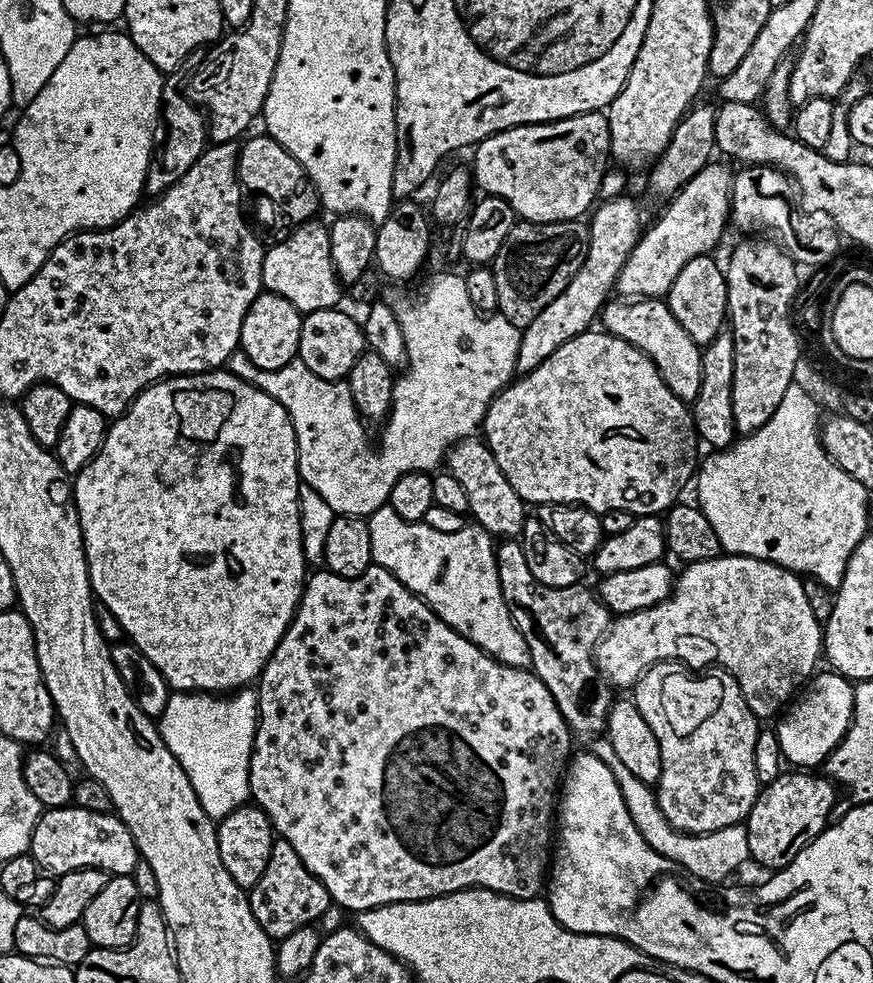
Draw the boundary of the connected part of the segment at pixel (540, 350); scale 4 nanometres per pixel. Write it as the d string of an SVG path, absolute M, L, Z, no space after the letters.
M628 194L616 196L595 205L591 213L592 221L588 224L588 249L580 260L580 269L566 282L566 290L554 298L542 310L538 310L538 318L530 322L521 331L518 358L516 359L517 373L527 374L530 370L538 370L558 346L570 342L578 334L589 331L592 324L597 323L605 304L609 303L616 287L616 279L634 246L642 235L640 224L640 204L631 200Z

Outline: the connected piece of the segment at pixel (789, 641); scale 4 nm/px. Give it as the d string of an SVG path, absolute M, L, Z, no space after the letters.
M721 554L712 560L693 560L685 563L681 568L684 569L678 572L678 575L675 577L672 585L672 593L668 595L667 600L658 602L646 610L617 615L609 623L608 631L596 643L594 655L596 658L597 673L603 679L607 680L613 689L619 690L619 688L631 689L636 681L644 675L645 670L653 668L655 664L661 662L677 660L687 664L693 670L704 670L709 666L717 664L736 679L738 686L742 690L742 694L746 698L746 706L750 706L750 710L757 718L772 716L777 711L776 716L797 695L796 687L800 683L803 685L817 671L816 659L821 659L822 656L822 624L821 621L816 621L816 612L812 609L811 602L808 601L808 592L804 589L805 581L789 568L783 568L777 564L772 564L769 560L759 560L753 556Z

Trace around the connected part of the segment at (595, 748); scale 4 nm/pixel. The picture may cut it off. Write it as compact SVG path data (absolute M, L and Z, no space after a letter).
M596 738L591 741L590 750L606 766L610 766L610 774L618 782L618 790L622 790L622 798L626 802L626 810L630 818L634 818L634 826L638 826L638 834L646 838L646 842L658 854L669 858L681 858L680 856L696 856L696 869L694 875L701 882L724 882L731 872L736 872L744 863L749 863L748 855L748 830L743 823L734 826L722 826L713 832L694 834L693 832L679 832L662 814L656 804L656 793L649 785L642 783L614 754L614 746L606 738Z

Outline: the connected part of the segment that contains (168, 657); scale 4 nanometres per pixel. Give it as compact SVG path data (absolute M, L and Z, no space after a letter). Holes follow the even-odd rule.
M191 372L191 373L190 373L190 375L188 375L188 376L170 376L170 377L167 377L167 378L165 378L165 379L162 379L162 380L157 380L157 381L156 381L156 383L155 383L155 384L151 384L151 385L150 385L150 386L149 386L149 388L145 388L145 389L144 389L144 391L143 391L143 392L140 392L140 393L139 393L139 394L138 394L138 395L137 395L137 396L136 396L136 401L135 401L135 402L134 402L134 403L132 403L132 404L131 404L131 405L130 405L130 407L129 407L129 408L128 408L128 411L127 411L127 412L124 412L124 413L122 413L122 415L120 415L120 416L118 416L118 417L115 417L115 419L113 419L113 420L112 420L112 421L111 421L111 423L109 423L109 425L108 425L108 433L107 433L107 434L106 434L106 438L105 438L105 439L104 439L104 441L103 441L103 442L102 442L102 446L101 446L101 447L100 447L100 449L99 449L99 450L98 450L98 454L97 454L97 455L96 455L96 456L95 456L95 458L93 458L93 460L92 460L92 461L90 461L90 462L89 462L89 464L88 464L88 465L87 465L87 466L86 466L86 467L85 467L85 468L83 468L83 470L82 470L82 471L81 471L81 472L78 472L78 473L75 473L75 476L74 476L74 499L75 499L75 502L76 502L76 509L77 509L77 510L78 510L78 514L79 514L79 515L80 515L80 529L81 529L81 530L82 530L82 534L83 534L83 535L84 535L84 557L86 557L86 559L88 559L88 577L89 577L89 578L90 578L90 582L91 582L91 583L92 583L92 590L93 590L93 593L94 593L94 596L95 596L95 599L96 599L96 600L97 600L97 601L99 601L99 603L101 603L101 604L105 604L105 606L106 606L106 607L108 607L108 608L109 608L109 610L110 610L110 612L111 612L111 614L114 614L114 618L116 618L116 619L117 619L117 620L118 620L118 622L119 622L119 623L120 623L120 626L121 626L121 630L122 630L122 632L123 632L123 635L124 635L124 636L125 636L125 637L127 637L127 639L128 639L128 640L129 640L129 641L130 641L130 643L132 643L132 644L133 644L133 645L134 645L134 647L135 647L135 648L137 648L137 650L138 650L138 651L139 651L139 652L140 652L140 653L141 653L141 654L143 654L143 656L145 656L145 658L146 658L146 659L147 659L147 660L148 660L148 661L149 661L149 662L151 662L151 664L153 664L153 666L154 666L154 667L155 667L155 668L156 668L156 669L157 669L157 670L158 670L158 671L159 671L159 672L161 672L161 673L162 673L162 674L163 674L163 676L164 676L164 677L165 677L165 678L166 678L166 682L167 682L167 683L168 683L168 686L169 686L169 689L172 689L172 690L175 690L175 691L177 691L177 692L206 692L206 693L209 693L209 694L231 694L231 693L233 693L233 692L235 692L235 691L237 691L237 690L239 690L239 689L241 689L241 688L243 688L243 687L245 687L245 686L248 686L248 685L251 685L251 684L252 684L252 683L253 683L253 681L255 681L255 680L256 680L256 679L257 679L257 677L259 677L259 675L260 675L260 673L261 673L261 672L263 672L263 670L264 670L264 663L265 663L265 662L267 662L267 660L269 660L269 658L270 658L270 657L272 657L272 655L273 655L273 654L274 654L274 650L275 650L275 649L276 649L276 647L277 647L277 646L278 646L278 642L279 642L279 641L280 641L280 639L282 639L282 637L284 637L284 631L285 631L285 630L287 630L287 629L288 629L288 623L289 623L289 622L290 622L290 621L292 621L292 616L293 616L293 615L294 615L294 613L295 613L295 612L296 612L296 605L297 605L297 604L299 604L299 603L300 603L300 596L301 596L301 595L302 595L302 593L304 593L304 585L305 585L305 583L306 583L306 571L305 571L305 572L304 572L304 568L305 568L305 569L306 569L306 561L305 561L305 559L304 559L304 551L303 551L303 550L302 550L302 534L301 534L301 533L300 533L300 515L299 515L299 514L298 514L298 490L299 490L299 489L300 489L300 485L301 485L301 483L302 483L302 481L301 481L301 478L300 478L300 467L299 467L299 466L298 466L298 458L297 458L297 457L296 457L296 435L295 435L295 434L294 434L294 426L293 426L293 425L292 425L292 419L290 419L290 418L289 418L289 417L288 417L288 411L287 411L287 410L286 410L286 409L285 409L285 408L283 408L283 406L281 406L281 405L280 405L280 404L279 404L279 403L278 403L278 402L277 402L277 401L276 401L276 400L275 400L275 399L274 399L274 398L270 398L270 394L266 394L266 393L265 393L265 392L264 392L264 391L263 391L263 390L262 390L262 389L260 389L260 388L255 388L255 386L253 386L253 384L251 384L251 383L250 383L250 382L249 382L249 380L243 380L243 379L242 379L242 378L238 378L238 377L237 377L237 376L234 376L234 375L229 375L229 376L227 376L227 375L224 375L224 376L220 376L220 377L218 377L218 378L217 378L217 380L216 380L216 381L214 381L214 382L213 382L213 384L212 384L212 388L208 388L208 384L207 384L207 380L208 380L208 379L210 379L210 376L209 376L209 373L206 373L206 372ZM187 404L188 404L188 408L189 408L189 410L190 410L190 411L192 411L192 412L193 412L193 414L194 414L194 415L196 415L196 437L194 437L194 438L193 438L193 440L188 440L188 424L187 424L187 422L186 422L186 421L184 421L184 420L180 420L180 416L179 416L179 412L180 412L180 408L184 408L184 407L186 407L186 406L187 406Z

